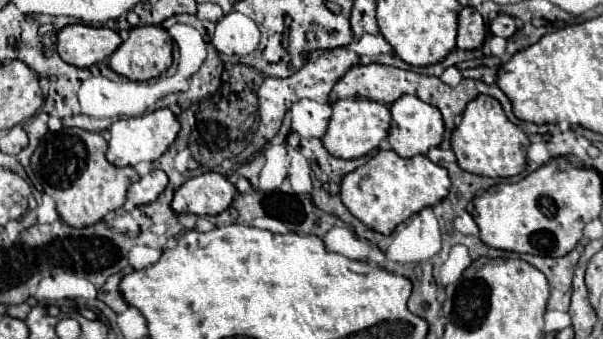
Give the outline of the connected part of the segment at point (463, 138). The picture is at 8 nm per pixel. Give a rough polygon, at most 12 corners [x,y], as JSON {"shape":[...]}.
{"shape":[[486,94],[468,102],[450,138],[462,170],[510,178],[528,136]]}

